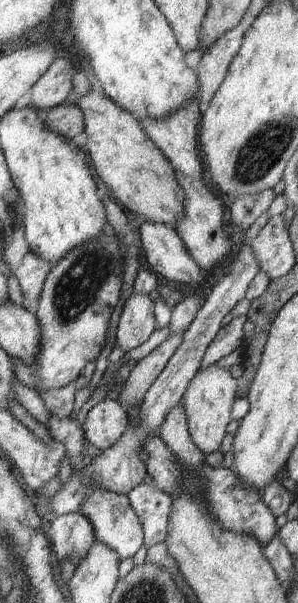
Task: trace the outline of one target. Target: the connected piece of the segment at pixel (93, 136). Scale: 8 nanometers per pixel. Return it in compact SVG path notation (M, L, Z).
M87 91L80 99L69 101L80 108L85 123L85 149L89 154L93 168L97 172L101 183L111 190L115 202L123 204L125 208L137 214L137 218L148 223L159 223L175 228L184 217L184 194L181 187L177 184L170 162L164 154L147 138L144 130L126 110L119 108L105 94Z

